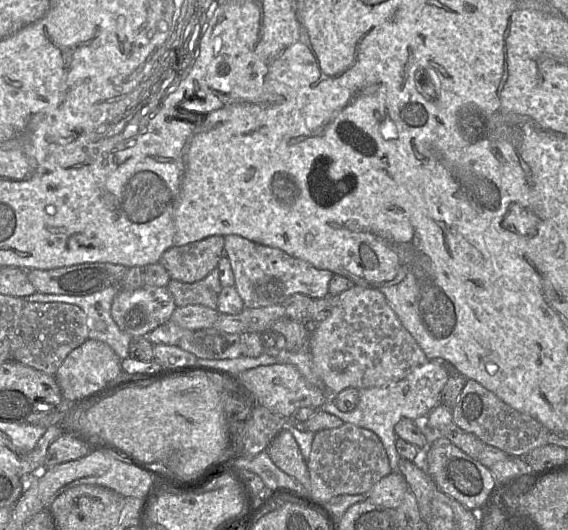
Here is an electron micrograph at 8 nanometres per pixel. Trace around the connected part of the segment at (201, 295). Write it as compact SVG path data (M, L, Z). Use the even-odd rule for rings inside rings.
M218 267L205 278L194 283L183 283L171 279L166 287L172 294L176 307L199 304L213 309L218 306L218 298L223 288Z

